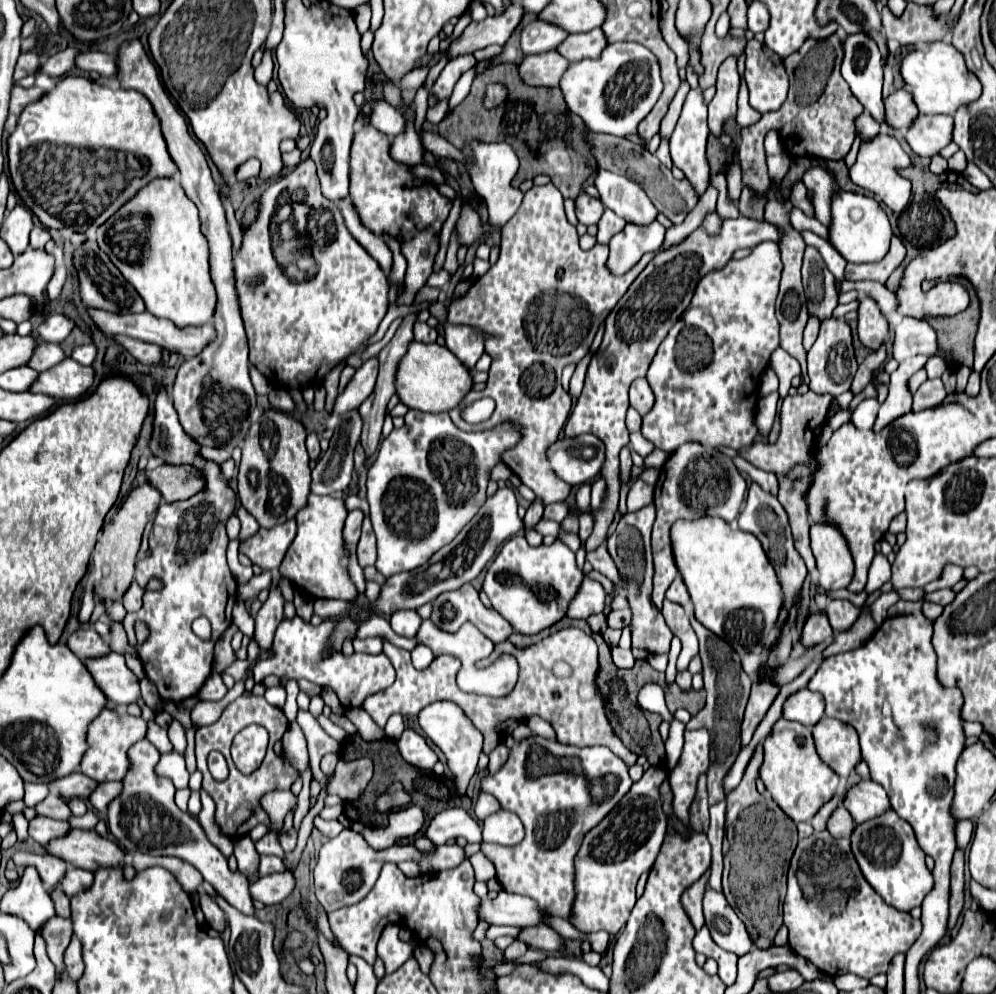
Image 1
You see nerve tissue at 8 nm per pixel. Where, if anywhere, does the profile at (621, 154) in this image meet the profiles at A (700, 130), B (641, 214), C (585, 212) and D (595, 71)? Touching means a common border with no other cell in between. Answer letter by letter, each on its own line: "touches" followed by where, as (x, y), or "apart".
A: touches (692, 185)
B: touches (633, 181)
C: apart
D: touches (607, 133)

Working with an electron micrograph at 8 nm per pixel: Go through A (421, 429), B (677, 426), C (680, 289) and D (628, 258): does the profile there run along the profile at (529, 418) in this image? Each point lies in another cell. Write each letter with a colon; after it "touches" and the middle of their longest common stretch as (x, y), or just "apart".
A: touches (490, 427)
B: apart
C: touches (628, 287)
D: touches (629, 270)

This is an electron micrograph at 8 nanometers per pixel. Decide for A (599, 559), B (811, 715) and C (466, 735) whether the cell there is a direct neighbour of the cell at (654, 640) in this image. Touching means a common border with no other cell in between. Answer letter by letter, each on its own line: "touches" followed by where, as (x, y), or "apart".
A: touches (615, 564)
B: apart
C: apart

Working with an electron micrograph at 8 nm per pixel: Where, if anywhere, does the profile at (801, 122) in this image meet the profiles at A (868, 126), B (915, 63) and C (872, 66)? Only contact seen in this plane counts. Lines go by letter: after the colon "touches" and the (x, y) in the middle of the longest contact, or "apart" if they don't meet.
A: touches (855, 122)
B: apart
C: touches (848, 83)

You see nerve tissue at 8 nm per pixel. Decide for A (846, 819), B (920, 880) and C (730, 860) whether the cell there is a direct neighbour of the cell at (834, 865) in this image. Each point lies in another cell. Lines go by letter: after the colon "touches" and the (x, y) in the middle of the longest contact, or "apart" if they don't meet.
A: touches (837, 837)
B: touches (871, 884)
C: touches (788, 867)

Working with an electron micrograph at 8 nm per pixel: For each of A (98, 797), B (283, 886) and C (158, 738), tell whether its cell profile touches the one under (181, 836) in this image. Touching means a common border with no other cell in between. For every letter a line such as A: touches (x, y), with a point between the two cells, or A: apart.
A: touches (115, 798)
B: touches (249, 892)
C: touches (153, 745)

